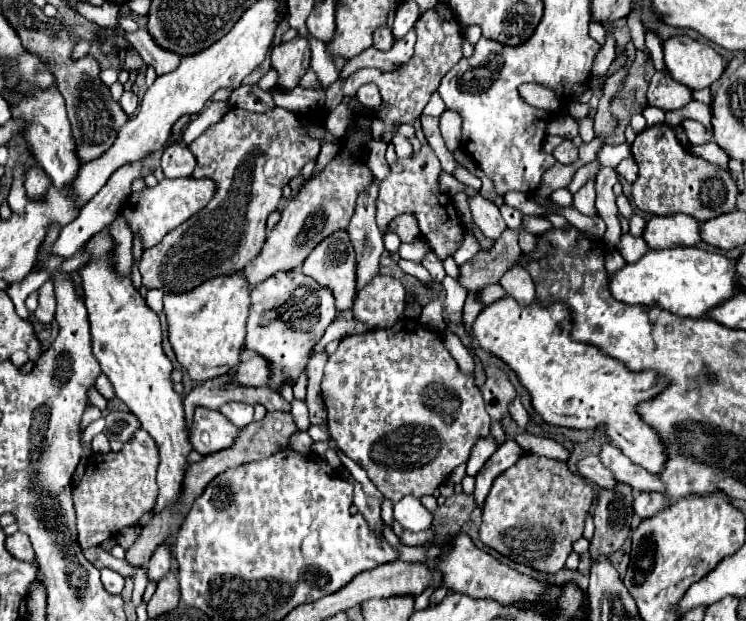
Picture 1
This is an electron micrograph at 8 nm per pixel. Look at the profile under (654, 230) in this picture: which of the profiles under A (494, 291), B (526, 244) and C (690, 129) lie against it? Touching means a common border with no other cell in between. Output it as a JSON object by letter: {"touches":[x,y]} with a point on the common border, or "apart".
{"A":"apart","B":"apart","C":"apart"}

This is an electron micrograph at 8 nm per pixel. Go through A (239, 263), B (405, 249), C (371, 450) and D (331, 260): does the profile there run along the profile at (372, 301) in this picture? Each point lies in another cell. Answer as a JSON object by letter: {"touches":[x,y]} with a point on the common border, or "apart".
{"A":"apart","B":"apart","C":{"touches":[387,327]},"D":{"touches":[353,302]}}

